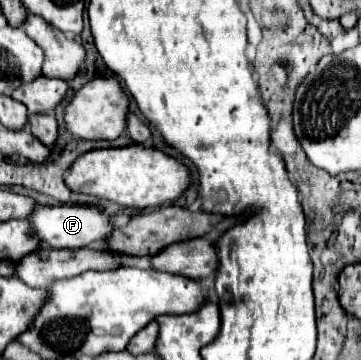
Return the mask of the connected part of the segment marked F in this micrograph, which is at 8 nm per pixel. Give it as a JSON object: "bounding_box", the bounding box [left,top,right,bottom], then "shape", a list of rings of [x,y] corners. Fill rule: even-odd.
{"bounding_box":[30,205,112,249],"shape":[[[38,205],[36,211],[30,215],[30,223],[34,233],[38,233],[38,237],[42,239],[44,247],[64,247],[64,249],[88,247],[92,243],[108,241],[112,233],[110,217],[98,207],[84,207],[84,205],[58,205],[58,207]]]}

